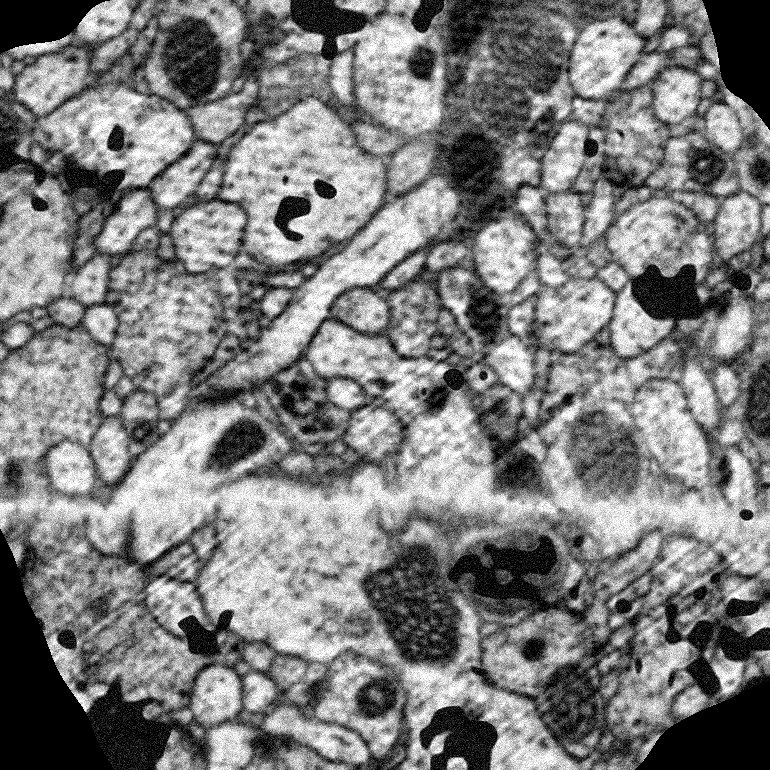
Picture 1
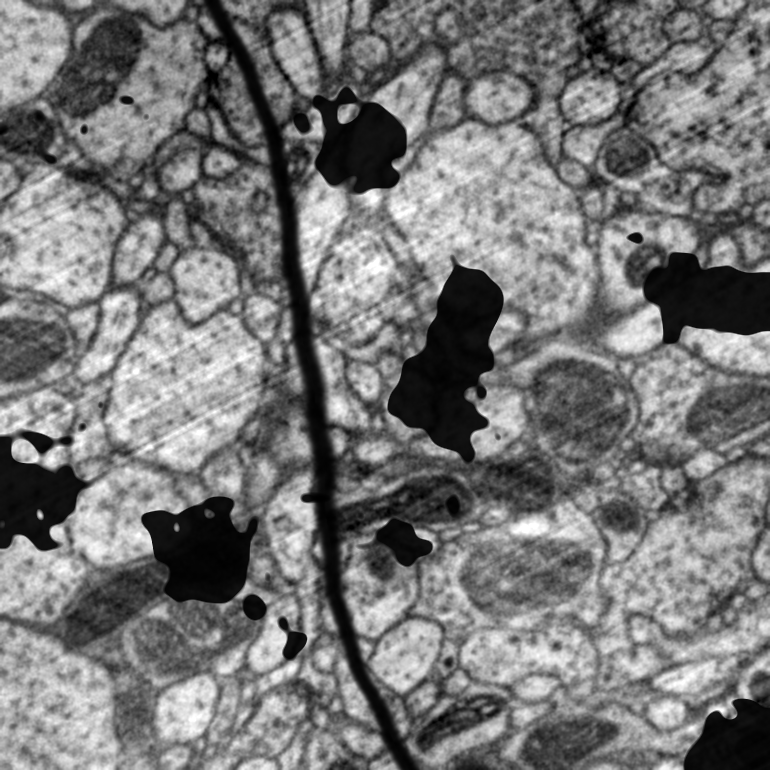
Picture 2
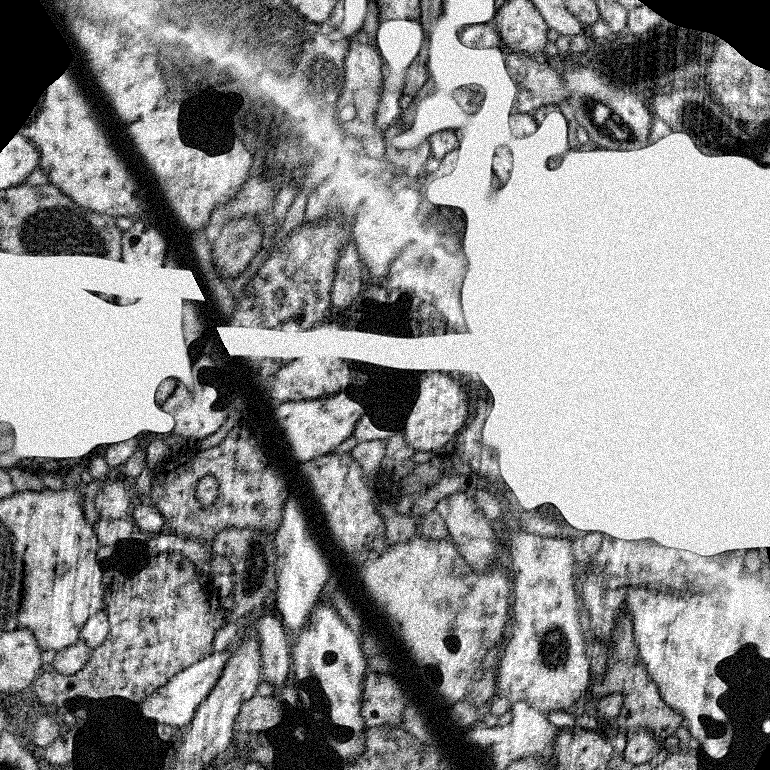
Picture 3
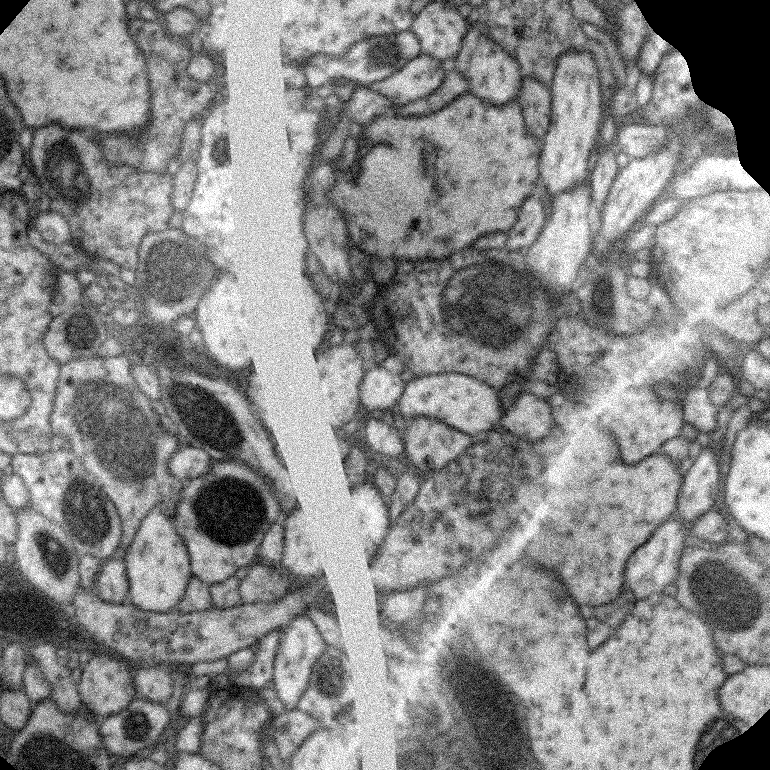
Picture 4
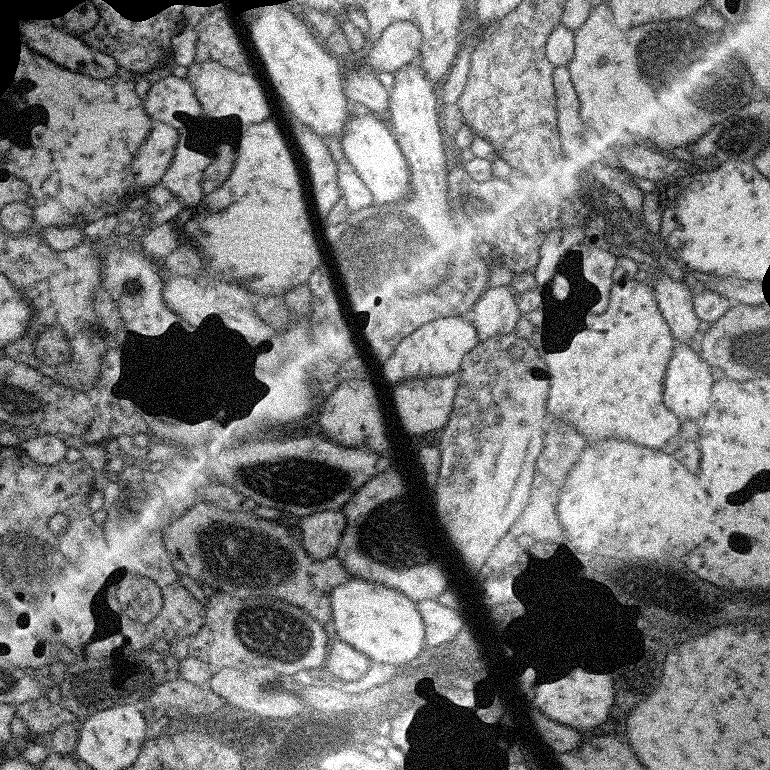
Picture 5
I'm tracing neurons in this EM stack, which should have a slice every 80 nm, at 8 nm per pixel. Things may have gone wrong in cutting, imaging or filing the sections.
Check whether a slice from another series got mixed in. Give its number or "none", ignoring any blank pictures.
none

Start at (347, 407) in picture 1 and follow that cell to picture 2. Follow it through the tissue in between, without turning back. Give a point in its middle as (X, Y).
(364, 380)

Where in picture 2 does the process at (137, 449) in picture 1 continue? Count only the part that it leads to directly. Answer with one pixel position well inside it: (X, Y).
(292, 163)

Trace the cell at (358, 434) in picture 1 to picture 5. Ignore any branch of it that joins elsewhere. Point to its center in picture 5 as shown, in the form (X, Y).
(357, 415)

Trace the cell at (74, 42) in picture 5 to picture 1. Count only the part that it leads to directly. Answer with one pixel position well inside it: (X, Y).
(230, 746)

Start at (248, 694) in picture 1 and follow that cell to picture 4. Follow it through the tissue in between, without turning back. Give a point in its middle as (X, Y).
(423, 77)

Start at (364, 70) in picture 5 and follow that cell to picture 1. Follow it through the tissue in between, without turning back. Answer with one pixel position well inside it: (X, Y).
(109, 448)

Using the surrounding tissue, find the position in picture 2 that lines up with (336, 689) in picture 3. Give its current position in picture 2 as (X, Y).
(410, 95)

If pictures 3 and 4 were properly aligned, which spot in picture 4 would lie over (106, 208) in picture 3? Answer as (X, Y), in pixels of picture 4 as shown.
(678, 613)

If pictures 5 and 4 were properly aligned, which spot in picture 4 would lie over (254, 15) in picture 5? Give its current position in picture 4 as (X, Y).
(581, 30)

